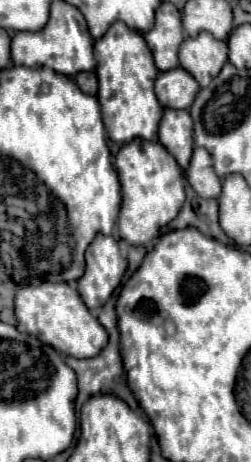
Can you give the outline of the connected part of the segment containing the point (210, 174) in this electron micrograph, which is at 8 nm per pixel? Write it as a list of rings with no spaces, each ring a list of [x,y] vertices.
[[[202,147],[194,149],[186,177],[188,177],[188,183],[192,185],[192,189],[200,197],[218,197],[220,195],[222,181],[214,173],[212,159],[210,159],[210,153],[206,153],[206,149],[202,149]]]

